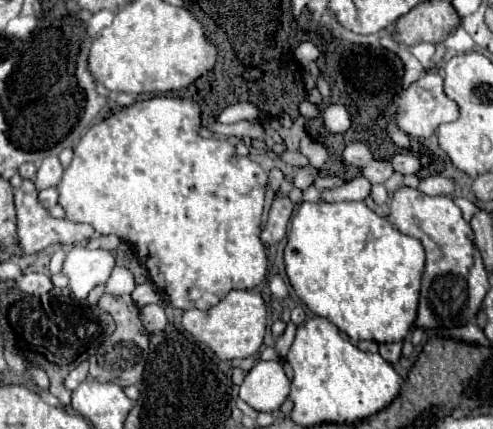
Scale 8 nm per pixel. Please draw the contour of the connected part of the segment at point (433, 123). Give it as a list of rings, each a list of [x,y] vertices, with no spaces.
[[[438,71],[424,73],[418,81],[414,81],[400,97],[398,97],[398,127],[410,137],[430,137],[438,125],[454,121],[458,117],[458,105],[450,101],[442,89],[442,75]]]

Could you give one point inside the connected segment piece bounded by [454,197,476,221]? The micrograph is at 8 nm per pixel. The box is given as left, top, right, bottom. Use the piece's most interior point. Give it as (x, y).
(468, 208)

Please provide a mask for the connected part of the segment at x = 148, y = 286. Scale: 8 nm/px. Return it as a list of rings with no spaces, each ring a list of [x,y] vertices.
[[[142,283],[142,285],[136,285],[136,289],[132,291],[132,301],[138,309],[142,309],[150,303],[160,303],[160,295],[152,283]]]

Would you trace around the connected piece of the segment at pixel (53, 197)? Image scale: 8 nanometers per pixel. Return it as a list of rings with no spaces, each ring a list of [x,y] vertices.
[[[54,187],[54,189],[44,189],[44,191],[40,191],[40,193],[38,193],[38,203],[40,203],[42,207],[46,207],[46,209],[54,207],[54,205],[58,203],[58,189]]]

